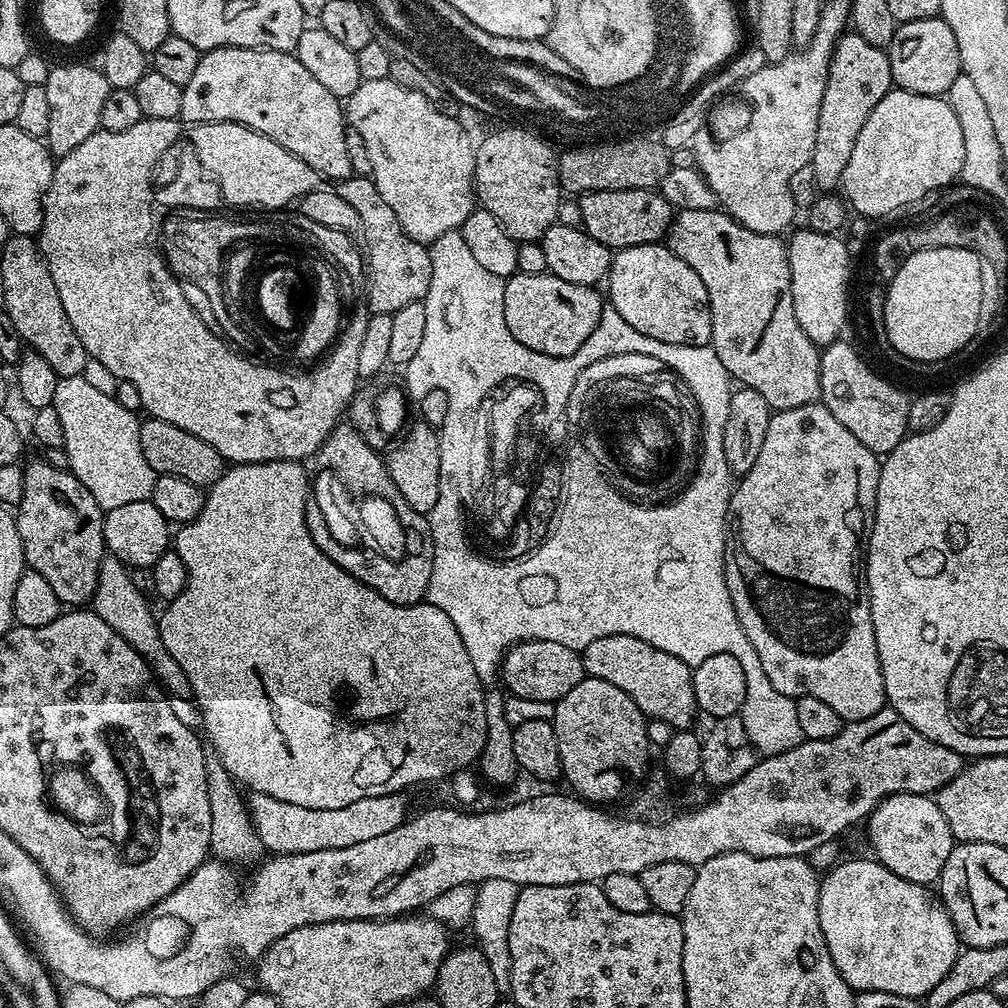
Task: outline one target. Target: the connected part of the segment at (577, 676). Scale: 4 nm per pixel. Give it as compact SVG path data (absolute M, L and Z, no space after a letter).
M528 640L509 649L501 664L500 680L506 684L506 690L511 695L556 703L574 690L574 686L578 686L585 675L583 657L577 649L560 642Z

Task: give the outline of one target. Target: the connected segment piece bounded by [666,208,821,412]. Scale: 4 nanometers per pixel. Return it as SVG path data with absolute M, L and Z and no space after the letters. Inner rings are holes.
M681 208L668 229L666 244L674 254L678 254L678 258L682 258L682 262L686 262L686 266L690 266L690 270L694 270L694 274L698 274L698 278L702 278L702 286L706 286L712 315L710 347L718 354L718 362L726 366L729 377L743 387L758 390L758 394L762 394L762 398L766 398L771 408L778 412L817 403L820 400L821 349L806 338L806 330L798 326L785 241L779 235L750 230L723 210Z

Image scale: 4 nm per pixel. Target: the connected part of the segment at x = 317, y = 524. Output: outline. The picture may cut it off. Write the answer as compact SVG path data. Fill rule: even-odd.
M341 422L332 430L331 438L325 440L318 453L319 459L339 469L340 481L349 489L357 488L360 494L377 496L390 500L397 511L401 524L407 529L410 537L410 551L401 560L387 560L375 551L363 552L360 546L344 547L331 537L330 530L324 525L323 515L316 511L306 511L306 526L310 530L312 540L342 570L346 570L358 582L370 586L382 598L395 604L419 604L427 597L430 586L430 570L432 569L432 532L428 529L428 521L421 513L405 505L398 486L394 486L394 478L390 478L385 457L377 449L372 448L356 433L352 425Z

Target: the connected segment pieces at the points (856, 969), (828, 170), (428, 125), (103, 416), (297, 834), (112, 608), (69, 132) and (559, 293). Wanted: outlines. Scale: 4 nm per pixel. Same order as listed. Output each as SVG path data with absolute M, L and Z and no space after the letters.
M875 858L867 859L841 859L835 866L827 869L820 880L818 922L822 926L822 934L826 938L826 946L830 950L830 958L834 962L838 974L842 974L842 978L856 992L886 990L886 994L906 994L907 996L923 998L927 996L930 990L934 990L934 986L938 986L938 982L942 982L942 978L946 978L946 973L949 972L950 966L954 966L958 954L962 951L962 941L956 934L956 927L950 918L950 914L944 909L943 903L941 903L937 893L931 887L915 884L914 882L906 882L906 878L898 878L898 874L886 870L886 866L882 866L879 860Z
M854 31L841 36L830 62L826 94L822 94L822 110L818 110L818 138L814 138L811 164L817 174L817 186L820 190L836 190L841 187L846 162L850 162L850 153L854 151L854 142L858 142L858 133L862 131L862 126L866 126L866 118L870 118L874 106L878 106L878 102L882 102L882 98L886 98L886 94L891 92L893 87L892 71L885 49L870 46L866 38L862 38Z
M391 77L379 79L377 81L361 81L358 90L356 90L351 96L347 97L344 106L346 120L349 127L358 130L358 134L361 134L362 138L366 141L366 150L369 151L372 170L371 179L373 179L375 185L378 186L379 193L382 194L382 198L385 199L386 204L393 210L395 217L398 218L399 225L402 226L406 234L425 246L431 245L432 242L436 241L444 233L457 231L461 225L464 224L466 218L469 217L469 214L472 213L476 204L476 146L474 140L472 144L472 140L465 128L456 119L437 110L436 107L438 106L433 101L428 100L424 95L417 91L407 90L406 87L399 86L398 83L391 80Z
M84 374L59 377L52 402L62 422L68 471L94 494L94 502L102 509L151 500L158 474L146 462L146 454L142 454L141 417L136 417L122 401L115 400L86 377Z
M261 792L247 797L248 816L260 839L261 849L278 856L310 854L314 851L342 850L370 838L378 838L394 830L409 819L407 795L391 792L385 796L367 796L350 802L350 806L338 810L310 810L306 806L293 806L290 802L278 802Z
M105 555L98 570L98 586L90 601L91 611L96 612L98 618L102 618L102 622L106 622L106 626L110 626L122 638L126 638L126 642L130 642L130 646L134 646L134 650L138 650L138 654L147 661L152 669L160 687L173 701L191 701L190 678L186 678L182 666L178 666L178 662L174 662L174 658L170 658L160 637L157 613L155 611L152 613L152 608L148 603L150 603L149 597L143 596L133 585L128 565L122 563L117 556Z
M60 64L52 66L44 82L46 102L50 102L50 126L46 143L53 157L70 154L77 146L82 146L90 134L100 128L102 105L106 103L106 94L110 91L106 78L99 67L88 64Z
M517 272L515 276L509 276L504 282L504 313L506 314L506 326L522 346L530 346L538 354L547 356L572 356L594 334L594 330L600 321L602 310L606 307L605 301L596 293L595 287L574 282L562 282L562 278L545 274L535 276L525 272Z

